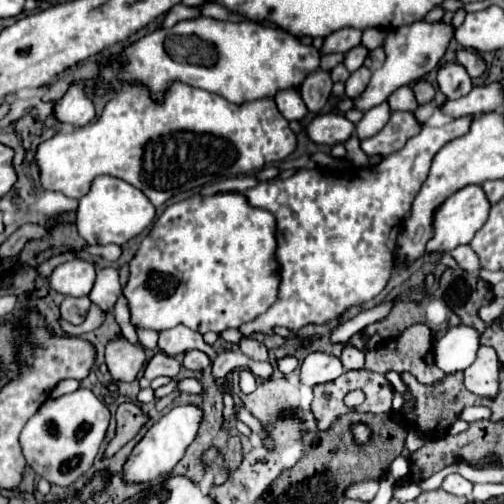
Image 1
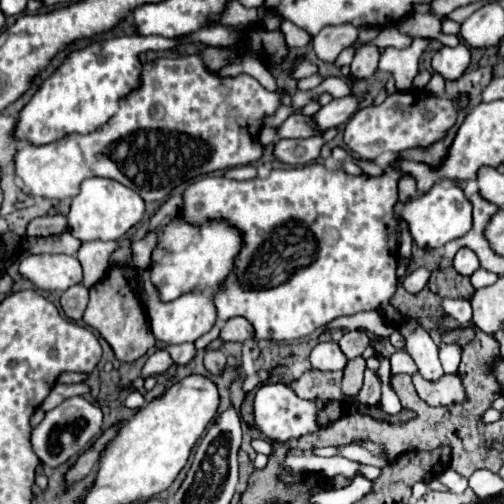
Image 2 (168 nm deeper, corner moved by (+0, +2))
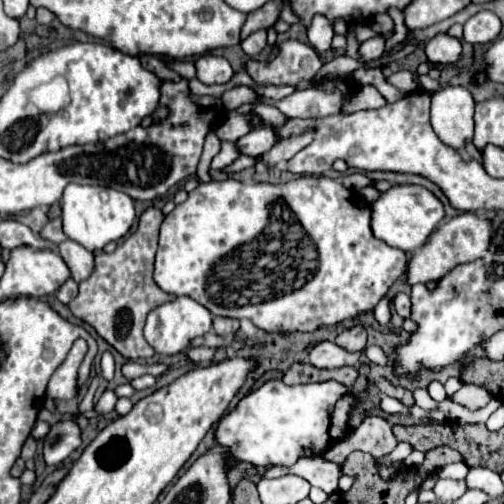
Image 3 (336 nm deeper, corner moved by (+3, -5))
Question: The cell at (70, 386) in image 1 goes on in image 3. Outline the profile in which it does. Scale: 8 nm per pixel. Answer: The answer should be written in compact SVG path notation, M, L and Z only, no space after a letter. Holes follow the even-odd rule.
M77 339L67 355L67 359L57 367L53 377L49 379L45 397L47 399L73 399L77 395L77 369L87 353L87 343Z

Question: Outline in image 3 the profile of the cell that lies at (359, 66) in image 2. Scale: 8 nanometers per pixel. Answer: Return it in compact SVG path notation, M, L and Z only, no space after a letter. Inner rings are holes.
M375 35L367 41L363 41L361 45L361 59L363 61L371 61L371 59L377 59L381 57L385 51L385 37L383 35Z

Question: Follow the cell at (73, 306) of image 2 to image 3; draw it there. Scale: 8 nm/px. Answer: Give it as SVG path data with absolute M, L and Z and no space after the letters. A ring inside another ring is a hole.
M69 277L57 291L57 297L63 301L63 303L69 303L69 299L73 299L77 295L77 283Z

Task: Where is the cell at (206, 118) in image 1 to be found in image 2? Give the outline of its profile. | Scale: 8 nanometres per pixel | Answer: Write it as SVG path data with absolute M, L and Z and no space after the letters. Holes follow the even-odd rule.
M200 56L158 58L154 62L144 64L140 74L140 84L118 100L120 106L118 114L114 114L102 128L90 134L68 134L44 146L22 144L14 160L16 176L24 182L24 186L28 186L32 196L44 196L50 200L74 198L80 192L80 182L84 178L104 176L132 188L146 202L160 202L162 198L170 196L170 192L176 186L194 180L198 174L228 170L252 164L258 158L262 158L264 146L260 144L260 130L264 128L264 118L276 112L280 100L282 92L266 90L256 78L248 74L238 74L238 76L210 74L202 66Z

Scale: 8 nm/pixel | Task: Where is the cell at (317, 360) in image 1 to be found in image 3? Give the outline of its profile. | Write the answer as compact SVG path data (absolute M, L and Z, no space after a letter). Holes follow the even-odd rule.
M321 341L311 349L309 359L315 367L335 369L335 367L343 367L343 365L355 365L359 359L359 353L349 353L333 341Z

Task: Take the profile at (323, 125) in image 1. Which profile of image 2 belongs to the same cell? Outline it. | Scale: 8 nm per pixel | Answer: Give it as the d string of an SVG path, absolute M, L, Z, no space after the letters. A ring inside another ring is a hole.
M296 112L282 122L278 128L278 138L310 138L310 136L322 136L324 130L316 124L312 116L304 116L302 112Z

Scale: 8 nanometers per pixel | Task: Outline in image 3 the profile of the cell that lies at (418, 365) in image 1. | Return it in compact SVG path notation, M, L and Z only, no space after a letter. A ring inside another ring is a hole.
M463 385L451 399L455 403L461 403L461 405L465 405L465 407L475 411L475 409L485 407L493 399L493 395L487 389L479 387L479 385Z

